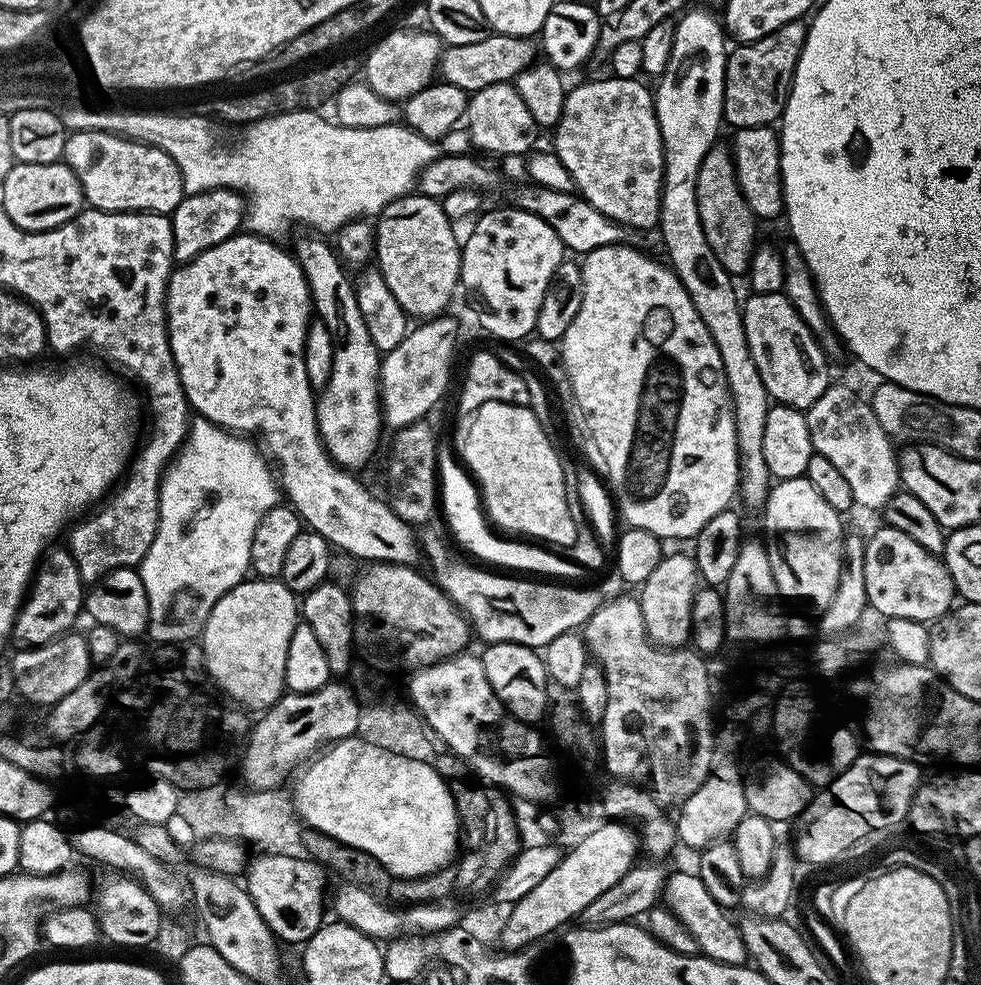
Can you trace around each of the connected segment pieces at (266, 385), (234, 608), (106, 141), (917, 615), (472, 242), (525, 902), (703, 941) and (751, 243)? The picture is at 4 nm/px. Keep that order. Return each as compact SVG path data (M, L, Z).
M237 234L231 236L226 242L218 242L210 250L198 254L194 259L173 267L172 277L168 279L168 293L166 294L166 314L168 315L168 337L170 338L170 350L174 354L174 362L178 366L178 374L182 382L182 390L188 399L188 407L196 416L205 416L210 422L214 422L220 428L237 434L247 434L258 441L259 447L266 453L267 459L274 465L278 473L278 483L286 497L287 503L296 509L301 521L311 531L322 534L333 549L345 552L348 556L357 556L360 562L375 562L378 564L407 564L415 565L422 556L422 548L415 536L413 525L407 524L398 514L394 514L392 505L387 499L375 496L360 480L355 480L353 473L347 468L332 461L324 444L320 441L320 431L316 421L316 401L310 378L306 378L306 362L304 361L304 343L308 333L308 325L313 319L313 301L311 290L303 274L303 268L299 265L295 256L286 247L279 248L275 239L255 234Z
M245 578L213 606L204 624L202 643L206 654L208 680L216 683L233 700L229 701L241 709L273 708L286 692L286 650L290 650L290 638L297 623L297 593L289 590L279 578Z
M73 132L65 139L63 159L74 170L85 201L101 212L170 214L184 199L184 179L161 148L105 132Z
M880 526L864 545L864 573L866 574L866 594L871 611L881 612L884 618L914 618L925 622L935 622L953 607L957 599L956 587L950 578L948 568L939 555L927 552L914 538L902 534L902 530Z
M515 206L486 212L475 217L471 225L472 233L469 234L468 241L463 241L460 253L460 284L472 291L476 308L480 311L480 324L490 335L497 336L500 340L520 342L536 331L536 319L542 306L542 298L546 294L546 286L550 286L554 270L558 270L560 261L565 259L566 249L552 227L534 214Z
M609 822L581 843L567 849L561 855L558 866L546 874L545 880L539 886L534 886L526 898L511 905L512 913L504 932L499 936L499 943L504 943L507 951L518 952L527 944L551 937L557 930L575 921L572 919L583 914L586 906L590 906L598 894L610 890L610 886L614 886L614 882L618 882L618 878L622 878L622 874L629 872L637 863L638 836L630 829L627 823Z
M695 871L672 872L664 883L663 903L694 934L694 942L698 942L700 952L708 959L719 964L733 964L739 968L749 963L750 957L746 950L746 942L742 942L739 923L731 920L729 913L714 898L710 898L710 890L706 890L702 878Z
M713 146L709 150L706 158L702 158L702 166L698 170L698 218L702 218L702 230L706 234L706 242L710 242L710 250L714 250L714 258L722 262L722 266L733 278L740 278L747 273L758 244L758 217L750 210L738 186L731 151L727 147L720 147Z

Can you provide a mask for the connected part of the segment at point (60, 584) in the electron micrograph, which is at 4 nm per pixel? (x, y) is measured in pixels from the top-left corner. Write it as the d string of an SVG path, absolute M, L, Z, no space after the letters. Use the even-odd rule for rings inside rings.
M53 546L44 553L38 571L32 577L28 595L24 598L24 605L16 615L12 627L11 643L17 649L37 648L49 644L59 636L67 636L77 627L76 619L82 616L86 585L78 574L78 566L69 554L67 547Z

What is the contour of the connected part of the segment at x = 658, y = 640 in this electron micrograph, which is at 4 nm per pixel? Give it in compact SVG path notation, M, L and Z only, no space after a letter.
M676 552L673 556L661 555L654 574L646 578L638 588L642 606L642 622L646 622L646 634L659 648L682 648L692 639L692 607L698 591L696 562L691 555Z

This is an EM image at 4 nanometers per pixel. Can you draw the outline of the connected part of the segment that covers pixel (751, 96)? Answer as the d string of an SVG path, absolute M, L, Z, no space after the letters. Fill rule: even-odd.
M803 19L790 22L768 36L758 38L752 44L740 44L728 52L728 65L724 71L724 118L725 125L737 128L766 128L775 125L784 115L788 91L792 88L794 69L802 54L802 46L808 37L808 24Z

